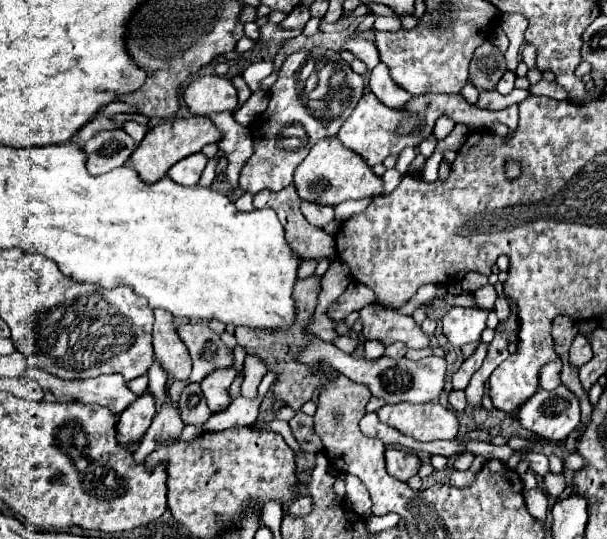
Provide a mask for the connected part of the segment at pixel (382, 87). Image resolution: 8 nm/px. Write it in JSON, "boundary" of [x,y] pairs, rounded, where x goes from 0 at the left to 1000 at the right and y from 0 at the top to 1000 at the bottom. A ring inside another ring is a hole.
{"boundary":[[[624,115],[608,141],[608,163],[611,171],[641,200],[664,200],[671,193],[671,186],[677,186],[677,174],[667,171],[664,163],[657,163],[644,141],[641,141],[641,126]]]}

